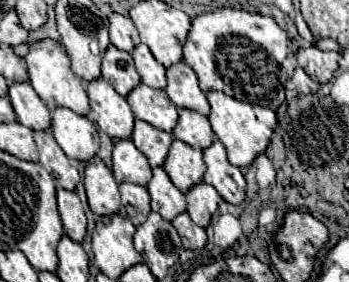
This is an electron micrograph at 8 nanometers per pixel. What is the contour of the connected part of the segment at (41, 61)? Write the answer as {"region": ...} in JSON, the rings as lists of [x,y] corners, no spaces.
{"region":[[[49,38],[47,40],[33,42],[29,54],[25,56],[25,62],[29,66],[31,86],[35,88],[35,92],[39,94],[39,98],[45,102],[45,106],[49,110],[55,110],[55,108],[71,108],[75,114],[87,116],[87,112],[89,112],[87,90],[83,86],[83,82],[69,68],[69,58],[67,58],[65,50],[57,42],[49,40]]]}

